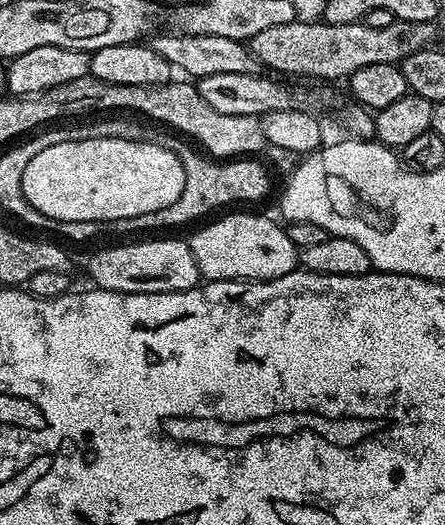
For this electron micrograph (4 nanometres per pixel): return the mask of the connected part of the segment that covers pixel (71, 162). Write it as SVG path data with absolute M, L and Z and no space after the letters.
M84 139L44 147L22 172L23 195L40 215L58 220L110 221L160 211L184 191L186 172L173 148L139 139Z

